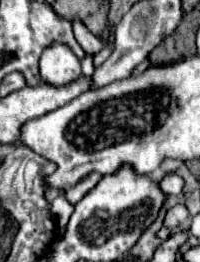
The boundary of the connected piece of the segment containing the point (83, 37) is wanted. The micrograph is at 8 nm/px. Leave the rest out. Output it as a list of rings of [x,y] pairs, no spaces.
[[[73,19],[73,21],[71,21],[71,25],[73,25],[75,39],[77,39],[77,43],[83,47],[83,51],[85,51],[85,53],[99,53],[99,51],[103,49],[101,39],[99,39],[99,37],[95,37],[95,35],[93,35],[85,25],[83,25],[83,21]]]

